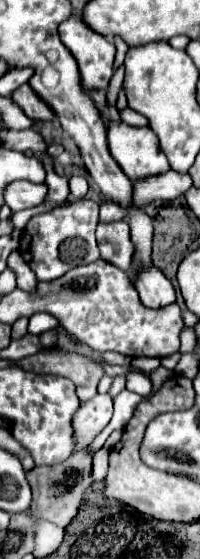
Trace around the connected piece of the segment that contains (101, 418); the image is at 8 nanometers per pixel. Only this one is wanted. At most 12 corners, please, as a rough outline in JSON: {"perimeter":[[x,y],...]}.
{"perimeter":[[97,394],[75,414],[75,438],[85,448],[109,424],[113,398]]}

